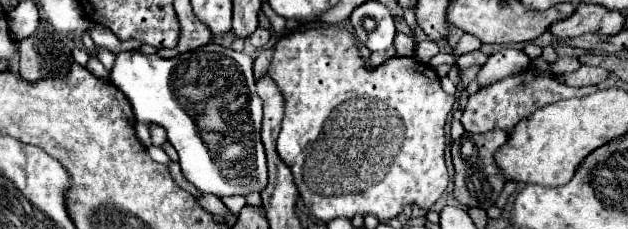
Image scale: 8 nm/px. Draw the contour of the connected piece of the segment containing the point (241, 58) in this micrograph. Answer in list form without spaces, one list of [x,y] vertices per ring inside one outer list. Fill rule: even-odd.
[[[213,42],[175,58],[161,58],[157,54],[143,56],[139,50],[123,50],[115,54],[109,80],[129,98],[137,122],[153,122],[165,128],[169,142],[179,154],[183,176],[201,192],[219,198],[233,194],[247,196],[267,186],[267,162],[259,138],[261,98],[255,88],[253,60],[245,52],[235,52]]]

